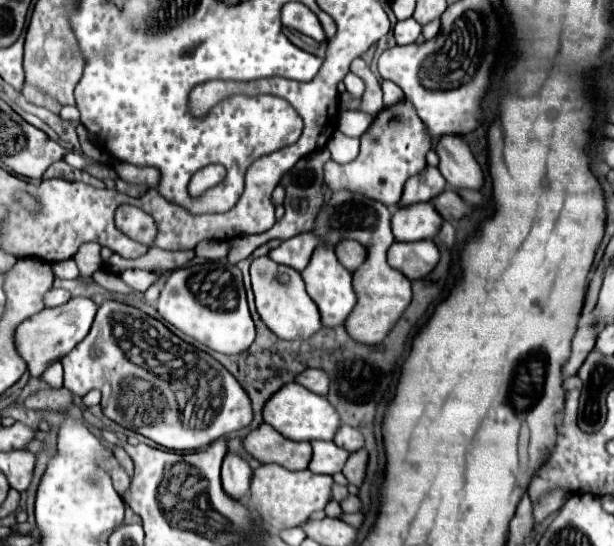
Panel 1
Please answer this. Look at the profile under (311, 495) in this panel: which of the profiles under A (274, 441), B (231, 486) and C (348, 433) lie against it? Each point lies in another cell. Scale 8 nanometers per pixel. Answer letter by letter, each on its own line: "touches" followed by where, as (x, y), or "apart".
A: touches (284, 466)
B: touches (249, 485)
C: apart

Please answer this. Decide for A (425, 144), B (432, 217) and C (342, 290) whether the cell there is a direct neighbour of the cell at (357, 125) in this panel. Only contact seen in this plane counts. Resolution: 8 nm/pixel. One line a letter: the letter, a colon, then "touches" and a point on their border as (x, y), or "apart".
A: touches (369, 126)
B: apart
C: apart

